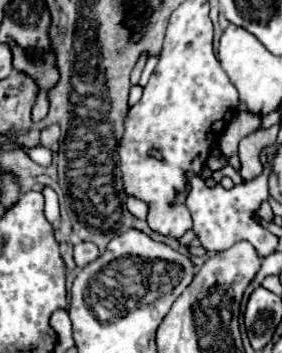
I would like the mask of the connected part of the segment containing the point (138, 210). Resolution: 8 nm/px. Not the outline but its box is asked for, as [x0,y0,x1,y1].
[127,198,149,220]

